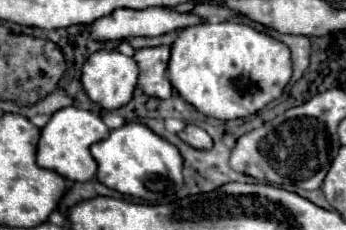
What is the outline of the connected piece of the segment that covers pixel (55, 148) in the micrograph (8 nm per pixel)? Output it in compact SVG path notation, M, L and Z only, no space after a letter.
M64 107L56 111L42 129L38 143L38 165L64 175L68 181L90 181L98 171L98 163L94 161L90 147L106 139L108 135L110 127L106 127L104 121L92 111L78 107Z

